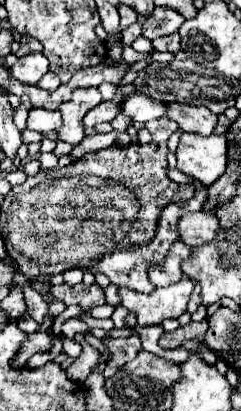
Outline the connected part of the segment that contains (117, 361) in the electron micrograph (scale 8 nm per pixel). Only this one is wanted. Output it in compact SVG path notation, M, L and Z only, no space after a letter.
M131 335L127 339L107 339L107 349L111 351L111 361L105 367L105 377L111 377L121 365L129 363L141 351L141 339Z

